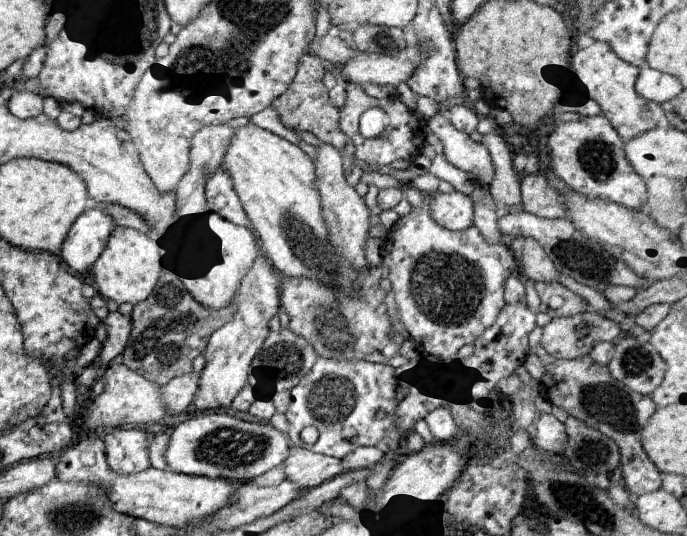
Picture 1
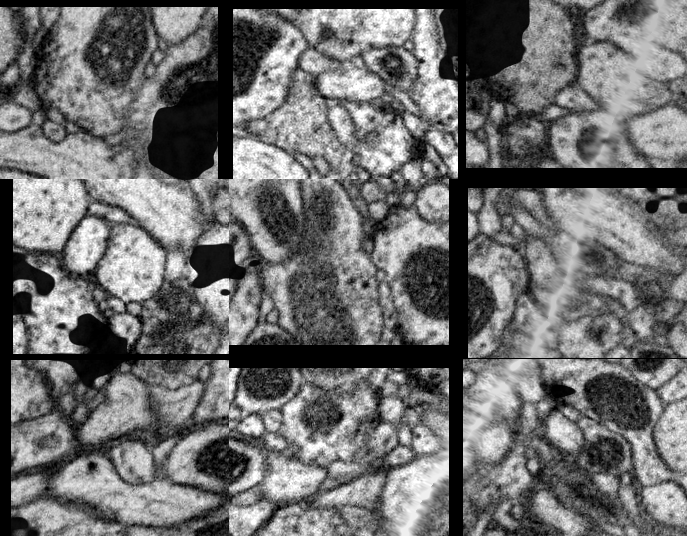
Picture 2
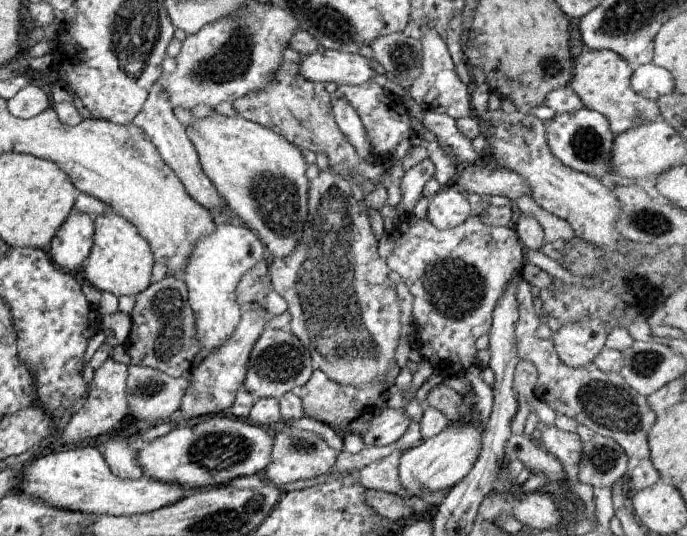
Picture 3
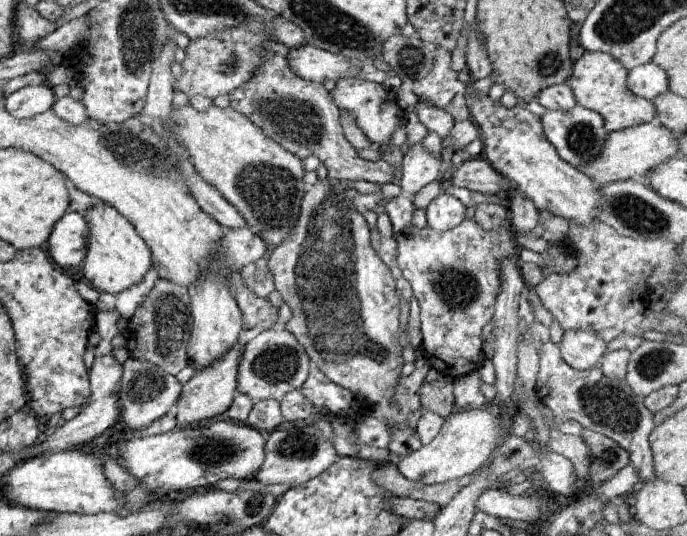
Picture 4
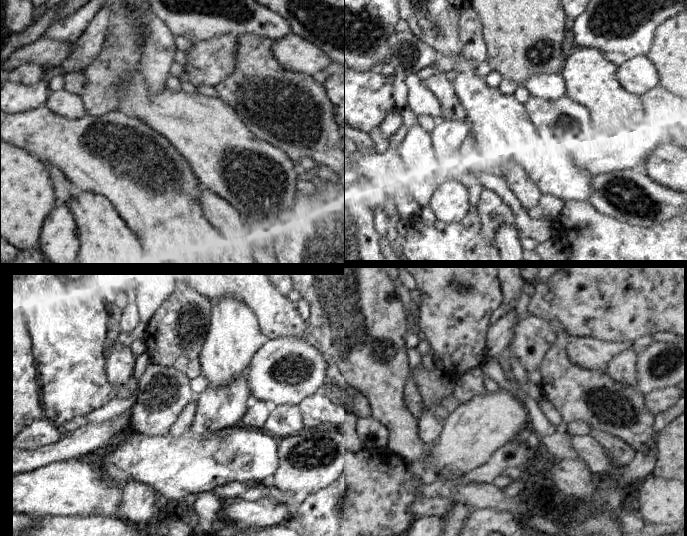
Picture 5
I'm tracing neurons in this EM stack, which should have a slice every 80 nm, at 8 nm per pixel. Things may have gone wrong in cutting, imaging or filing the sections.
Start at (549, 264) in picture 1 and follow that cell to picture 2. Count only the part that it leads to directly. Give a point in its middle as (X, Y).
(541, 262)

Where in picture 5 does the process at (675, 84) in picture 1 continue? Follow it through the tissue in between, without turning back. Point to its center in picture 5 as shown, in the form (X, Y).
(639, 76)

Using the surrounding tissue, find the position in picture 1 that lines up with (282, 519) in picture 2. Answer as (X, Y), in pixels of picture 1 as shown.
(295, 501)

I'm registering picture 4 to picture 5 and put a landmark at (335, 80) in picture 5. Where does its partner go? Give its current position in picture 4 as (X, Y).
(341, 83)

